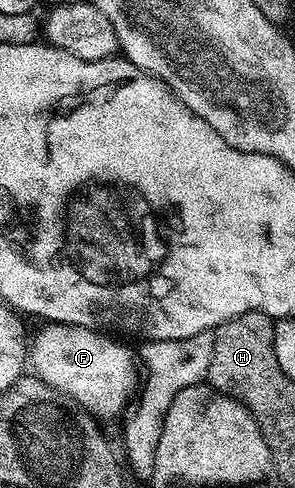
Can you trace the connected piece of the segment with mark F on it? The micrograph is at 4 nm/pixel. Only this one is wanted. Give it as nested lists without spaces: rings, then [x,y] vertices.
[[[46,322],[41,327],[35,336],[33,333],[28,348],[28,364],[38,379],[70,397],[78,407],[102,422],[120,415],[126,403],[135,399],[140,388],[140,364],[136,352],[113,340],[118,338],[96,328],[75,324]]]

